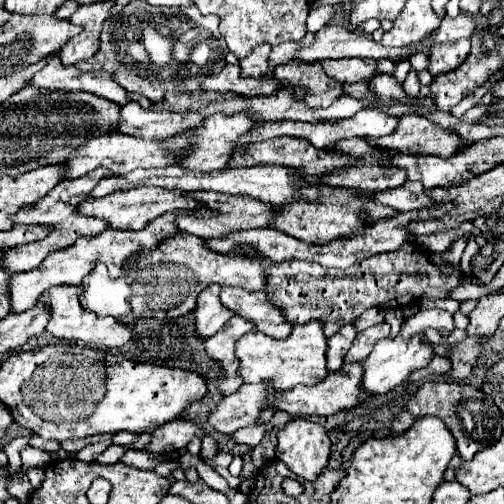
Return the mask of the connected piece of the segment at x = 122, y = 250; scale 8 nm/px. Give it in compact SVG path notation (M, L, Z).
M174 212L170 214L162 214L158 218L154 218L152 222L148 222L142 230L114 230L114 228L106 228L104 232L100 232L98 236L90 236L90 238L78 238L72 246L50 252L50 256L46 256L46 260L42 262L40 268L30 270L30 272L18 272L12 274L8 280L10 286L10 312L12 314L22 314L26 310L32 308L32 304L36 304L36 298L42 296L44 292L48 292L52 286L60 286L60 284L68 284L68 286L80 286L82 278L86 274L90 274L94 270L94 266L98 262L104 262L110 270L110 276L124 276L126 272L130 272L130 260L138 258L138 254L142 250L154 250L158 246L158 242L174 236L178 232L176 224L174 224Z

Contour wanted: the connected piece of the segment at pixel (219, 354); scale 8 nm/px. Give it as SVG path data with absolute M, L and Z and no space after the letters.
M232 316L220 332L216 332L210 340L204 342L204 350L208 358L212 358L224 374L224 382L220 384L222 396L236 392L242 386L242 378L238 376L238 358L234 356L234 344L240 336L244 336L252 328L254 326L248 320L240 316Z

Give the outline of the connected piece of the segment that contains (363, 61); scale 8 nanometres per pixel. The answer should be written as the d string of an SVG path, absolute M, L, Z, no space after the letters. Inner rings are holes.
M340 58L340 60L320 60L324 72L338 82L360 82L376 74L376 60L368 58Z

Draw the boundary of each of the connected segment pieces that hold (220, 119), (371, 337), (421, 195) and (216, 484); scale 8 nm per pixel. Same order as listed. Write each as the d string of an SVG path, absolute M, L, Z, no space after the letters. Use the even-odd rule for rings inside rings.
M216 112L216 114L206 118L206 124L202 124L202 128L194 128L190 132L182 132L182 134L172 136L170 140L166 140L166 148L170 148L170 152L178 152L178 148L186 148L186 144L190 144L190 148L194 148L194 152L190 156L186 156L186 160L178 160L180 168L220 170L230 160L232 150L236 148L238 136L246 134L248 130L252 130L256 126L258 126L258 122L252 120L252 112L238 112L238 114L232 114L232 116Z
M386 322L376 324L376 326L372 326L372 328L360 332L360 334L354 338L352 348L346 352L344 362L358 362L358 360L364 360L364 358L372 352L374 344L376 344L380 338L386 338L388 334L390 334L390 326L388 326Z
M406 182L406 184L398 186L398 188L376 192L372 198L374 198L376 204L392 206L398 212L420 210L420 208L432 206L432 198L426 196L422 184L418 184L418 182Z
M198 460L196 462L196 470L198 470L198 474L200 474L200 478L202 480L206 480L214 490L220 490L220 492L228 492L230 488L228 488L228 482L212 468L212 466L208 466L208 464L204 464L202 460Z

